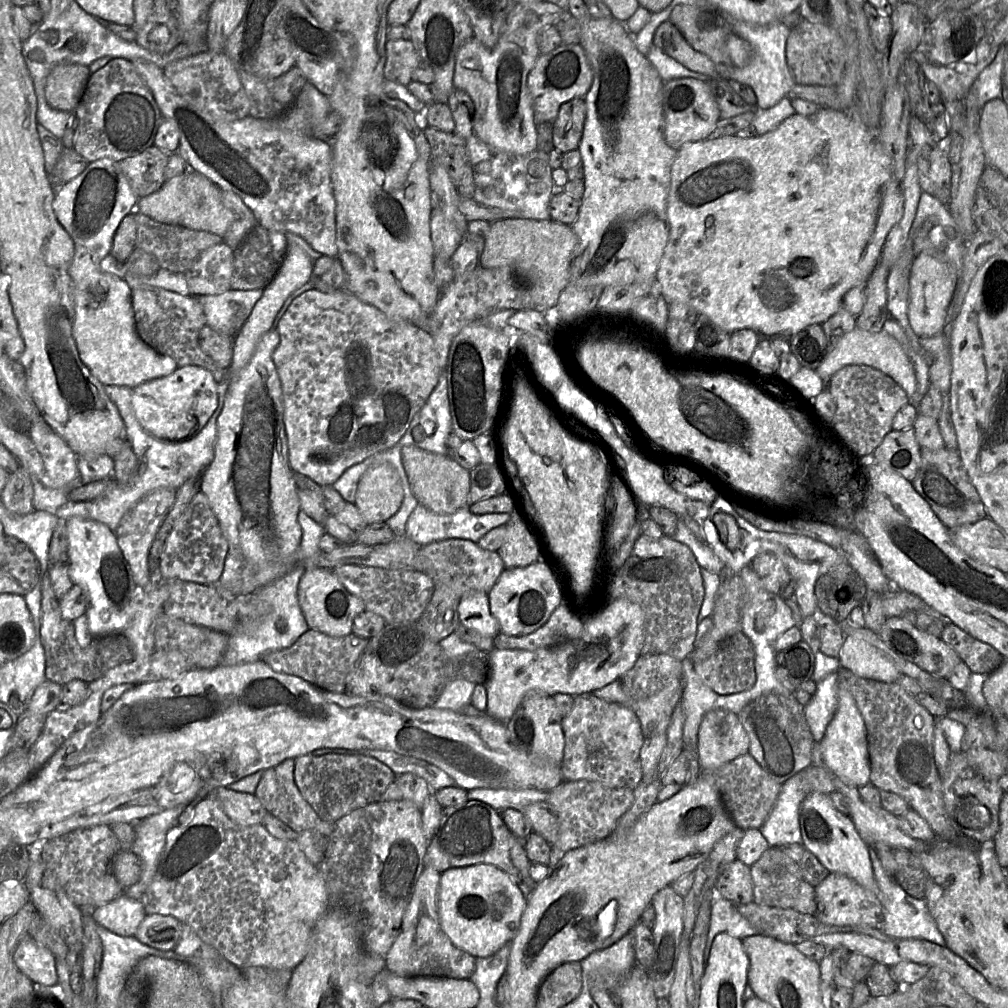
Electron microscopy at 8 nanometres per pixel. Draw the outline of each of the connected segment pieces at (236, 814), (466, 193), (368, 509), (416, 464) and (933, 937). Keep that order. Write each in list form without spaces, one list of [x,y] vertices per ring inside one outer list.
[[[219,787],[212,794],[219,800],[225,814],[237,825],[262,824],[268,813],[255,794],[234,791],[229,787]]]
[[[424,127],[432,161],[447,171],[459,197],[473,198],[475,184],[473,168],[463,138],[433,127]]]
[[[374,467],[361,476],[354,505],[367,525],[385,523],[401,507],[403,488],[394,468]]]
[[[416,447],[401,450],[402,463],[410,489],[419,505],[437,514],[452,514],[468,507],[467,496],[470,490],[470,471],[460,466],[451,457],[423,451]]]
[[[868,846],[868,853],[879,887],[878,898],[881,902],[881,910],[884,915],[882,931],[889,937],[924,939],[946,947],[946,941],[931,916],[925,899],[914,898],[902,889],[896,880],[886,872],[873,846]]]

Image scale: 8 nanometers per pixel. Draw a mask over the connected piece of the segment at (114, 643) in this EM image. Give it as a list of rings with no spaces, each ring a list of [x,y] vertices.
[[[48,570],[42,581],[41,625],[38,631],[38,638],[45,652],[47,679],[63,685],[78,677],[88,684],[103,676],[108,670],[133,659],[132,645],[122,633],[94,637],[88,645],[80,645],[75,637],[72,622],[65,620],[61,615],[59,602]]]

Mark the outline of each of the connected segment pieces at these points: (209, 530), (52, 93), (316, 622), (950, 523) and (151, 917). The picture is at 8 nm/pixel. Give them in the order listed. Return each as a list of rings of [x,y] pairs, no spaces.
[[[199,491],[168,535],[154,577],[161,580],[180,579],[198,584],[215,585],[222,576],[228,551],[229,544],[209,505],[208,498]]]
[[[65,63],[55,66],[47,77],[45,96],[53,108],[75,112],[91,72],[88,66]]]
[[[305,568],[298,583],[297,596],[309,628],[332,637],[350,635],[354,618],[366,610],[364,602],[347,591],[330,569]]]
[[[943,447],[939,450],[929,450],[921,448],[920,457],[920,465],[912,485],[947,528],[972,524],[986,517],[984,504],[971,483],[958,449],[951,450]]]
[[[146,914],[134,937],[161,951],[173,951],[182,935],[183,923],[170,915]]]

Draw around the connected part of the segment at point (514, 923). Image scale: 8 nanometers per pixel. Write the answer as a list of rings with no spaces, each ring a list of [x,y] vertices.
[[[490,864],[449,868],[441,874],[438,891],[440,924],[450,941],[476,957],[488,957],[512,942],[520,927],[527,898],[509,875]]]

